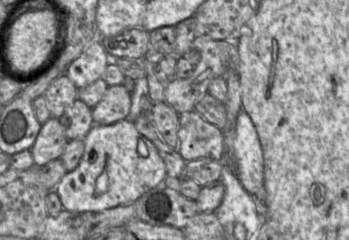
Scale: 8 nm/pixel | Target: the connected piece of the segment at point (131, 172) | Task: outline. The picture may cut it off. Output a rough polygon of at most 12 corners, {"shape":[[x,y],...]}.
{"shape":[[127,119],[94,124],[54,191],[63,209],[135,203],[167,176]]}

